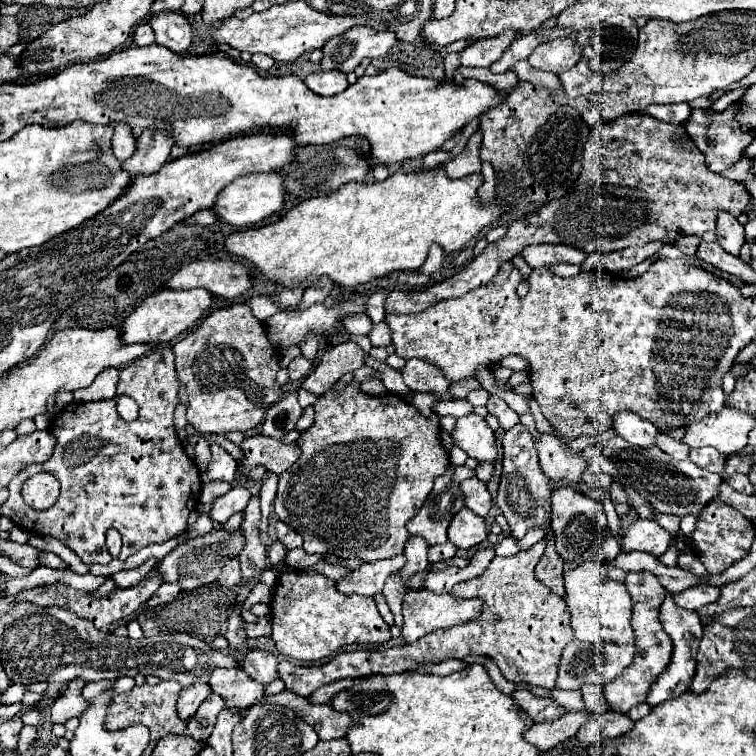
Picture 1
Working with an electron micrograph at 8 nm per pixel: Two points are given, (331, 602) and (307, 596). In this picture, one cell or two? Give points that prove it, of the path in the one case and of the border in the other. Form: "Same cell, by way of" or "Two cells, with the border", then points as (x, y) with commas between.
Same cell, by way of (319, 604)

